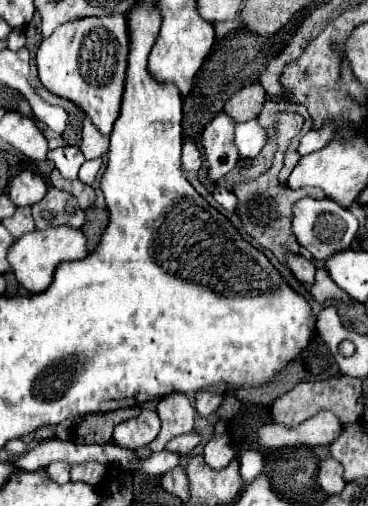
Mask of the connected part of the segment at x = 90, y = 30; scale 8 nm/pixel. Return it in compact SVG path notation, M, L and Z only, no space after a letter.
M124 16L80 18L58 26L52 36L42 40L36 54L38 76L46 90L74 102L84 110L102 136L110 136L112 124L120 114L128 52L130 30Z

